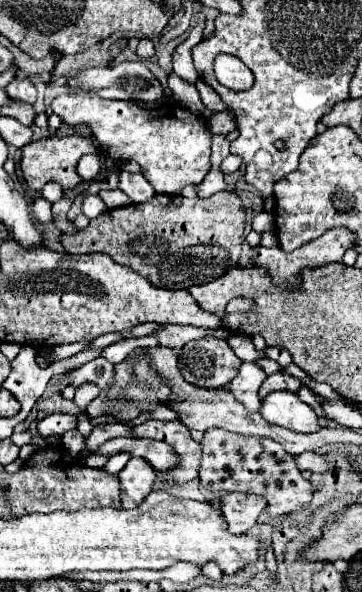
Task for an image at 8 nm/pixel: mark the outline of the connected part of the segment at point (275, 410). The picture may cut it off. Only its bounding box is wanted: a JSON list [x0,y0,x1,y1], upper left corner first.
[260,392,322,434]

